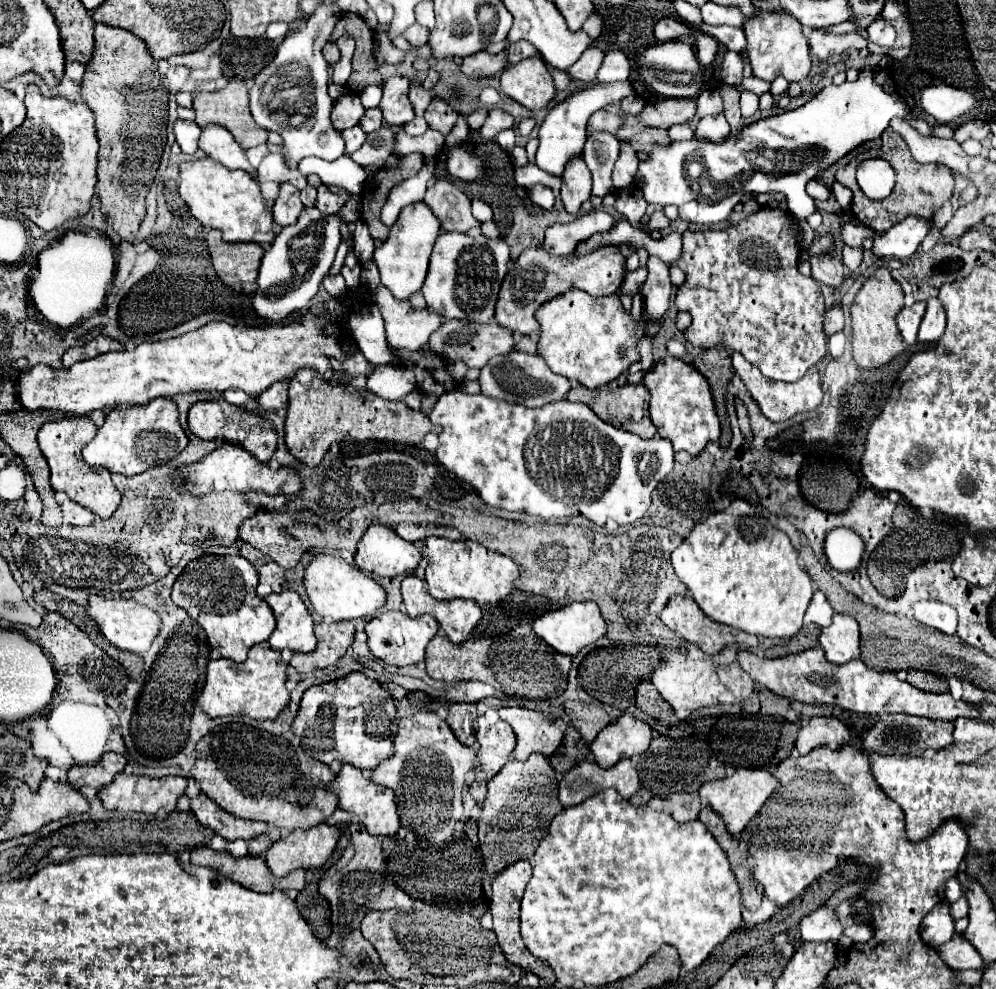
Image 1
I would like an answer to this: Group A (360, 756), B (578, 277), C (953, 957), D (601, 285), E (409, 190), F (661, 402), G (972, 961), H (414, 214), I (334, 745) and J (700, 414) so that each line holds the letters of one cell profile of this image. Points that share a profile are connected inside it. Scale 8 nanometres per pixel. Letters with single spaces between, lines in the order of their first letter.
A I
B D
C G
E
F J
H

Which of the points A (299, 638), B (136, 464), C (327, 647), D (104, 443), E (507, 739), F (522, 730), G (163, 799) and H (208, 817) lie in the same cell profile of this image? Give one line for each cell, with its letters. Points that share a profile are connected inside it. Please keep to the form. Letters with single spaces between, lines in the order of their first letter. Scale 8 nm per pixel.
A
B D
C
E
F
G
H

